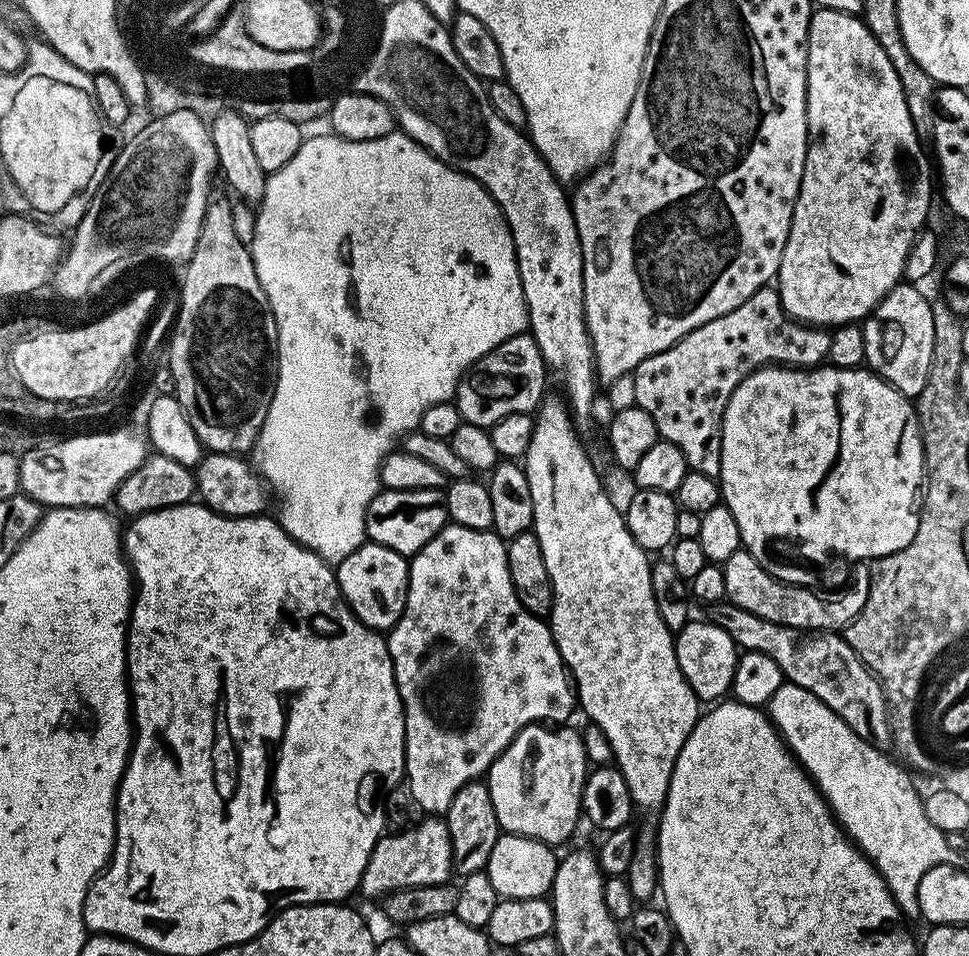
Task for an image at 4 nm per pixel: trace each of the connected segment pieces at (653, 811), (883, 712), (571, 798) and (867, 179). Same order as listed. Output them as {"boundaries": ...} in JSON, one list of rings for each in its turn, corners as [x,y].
{"boundaries":[[[[548,394],[541,400],[534,416],[530,446],[522,457],[534,504],[532,528],[542,546],[546,574],[550,574],[552,583],[552,637],[574,681],[579,707],[581,704],[589,716],[587,719],[606,734],[615,767],[620,769],[622,778],[626,778],[626,790],[630,790],[635,811],[645,812],[644,825],[639,825],[636,833],[636,849],[626,879],[632,897],[638,902],[648,902],[658,892],[656,834],[660,814],[670,790],[674,762],[702,715],[702,701],[686,682],[678,666],[674,633],[662,622],[662,614],[658,614],[650,586],[653,561],[649,553],[634,542],[624,521],[624,512],[616,509],[615,502],[608,497],[587,450],[580,445],[577,425],[567,403],[557,396]]],[[[731,602],[707,605],[706,619],[714,626],[726,630],[737,649],[774,658],[787,683],[796,684],[814,694],[870,746],[883,750],[893,747],[890,705],[884,698],[880,681],[860,661],[855,650],[844,641],[843,635],[836,632],[810,632],[770,622]]],[[[543,723],[526,726],[489,766],[486,783],[490,790],[490,802],[494,802],[494,814],[498,814],[498,822],[505,833],[529,836],[549,846],[564,844],[575,834],[576,823],[582,820],[580,799],[590,765],[588,755],[584,753],[583,735],[564,727],[568,726],[545,726]]],[[[817,7],[810,18],[808,27],[808,153],[802,174],[802,186],[794,206],[790,234],[786,238],[786,250],[782,250],[782,262],[776,272],[775,287],[780,293],[784,313],[802,324],[813,326],[839,326],[863,322],[880,305],[882,298],[890,294],[894,285],[901,283],[906,266],[906,258],[916,244],[916,237],[925,231],[928,211],[932,208],[932,188],[934,192],[934,168],[930,156],[920,145],[916,133],[917,121],[908,109],[908,98],[904,83],[898,78],[886,50],[878,46],[874,34],[864,24],[859,15],[842,13],[838,10]]]]}

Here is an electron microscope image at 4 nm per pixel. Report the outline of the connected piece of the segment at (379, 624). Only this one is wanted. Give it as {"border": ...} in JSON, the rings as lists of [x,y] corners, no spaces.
{"border":[[[365,542],[354,554],[335,565],[340,592],[352,612],[368,628],[391,630],[402,618],[408,597],[409,557],[398,554],[381,544]]]}

